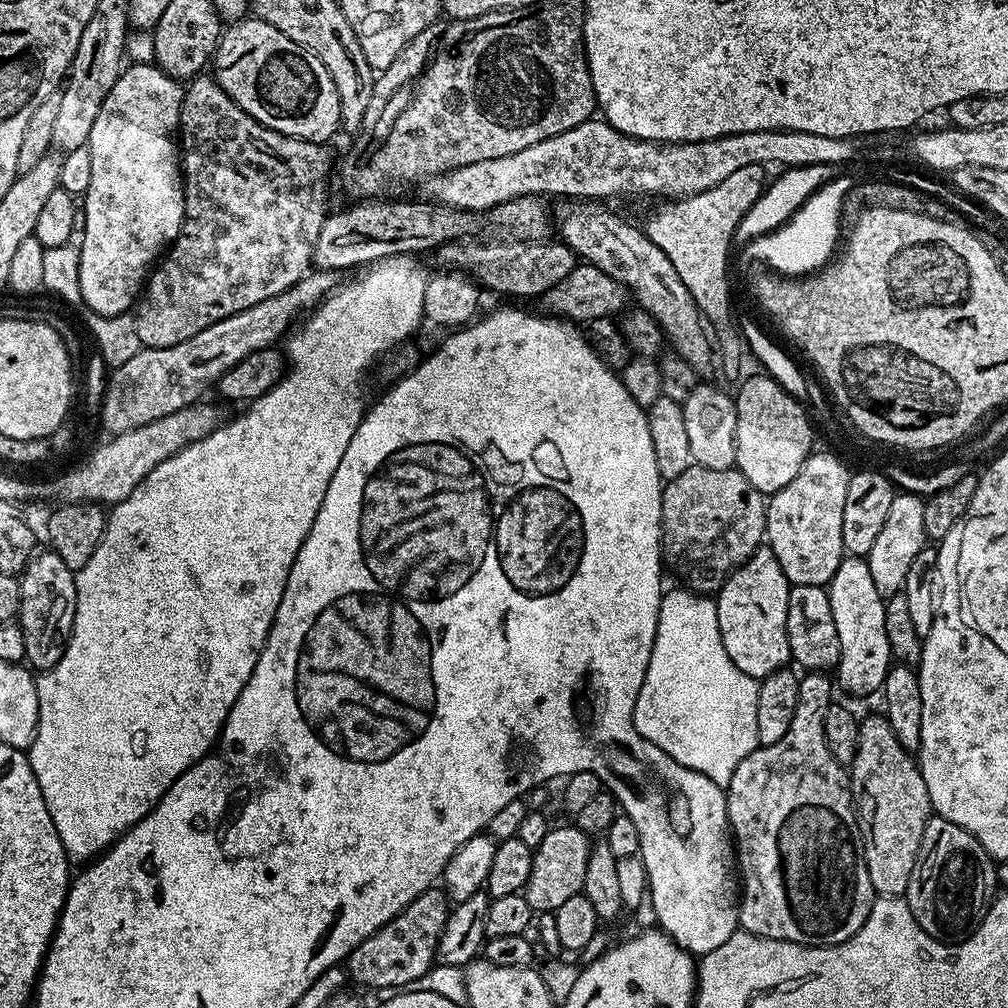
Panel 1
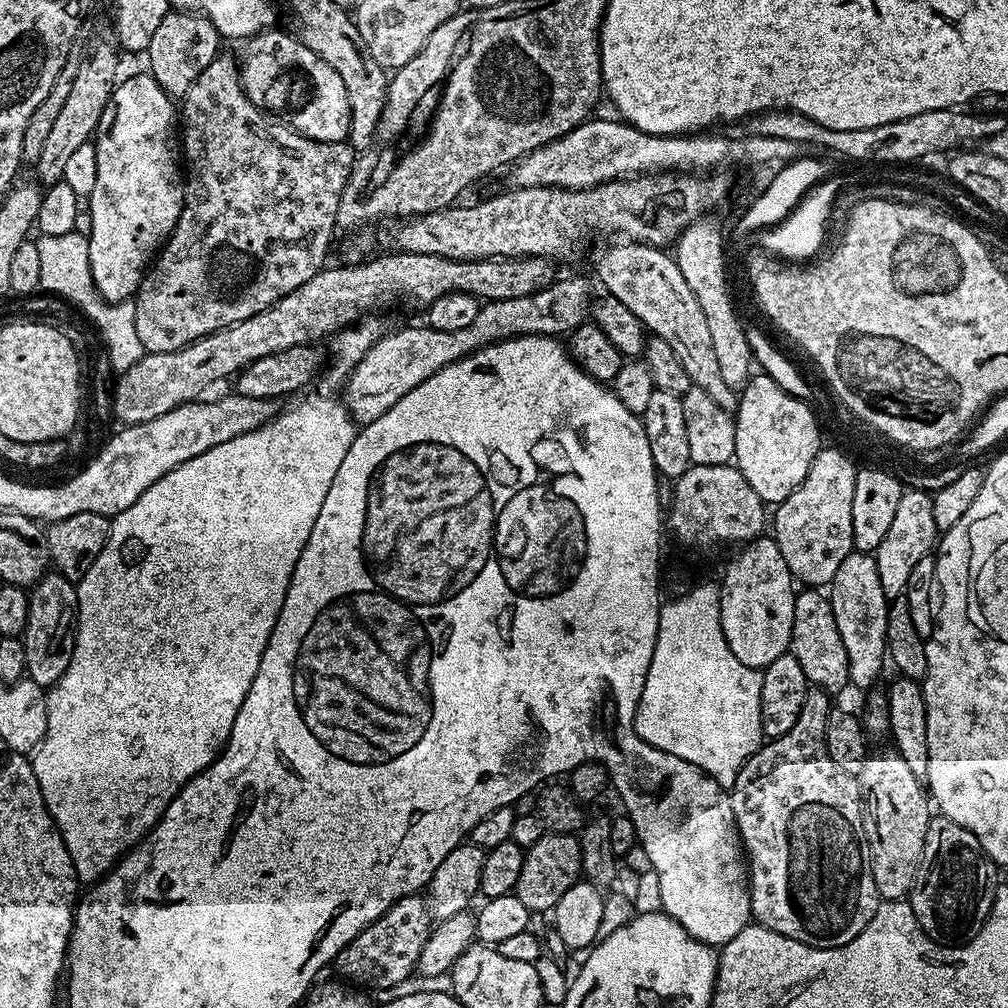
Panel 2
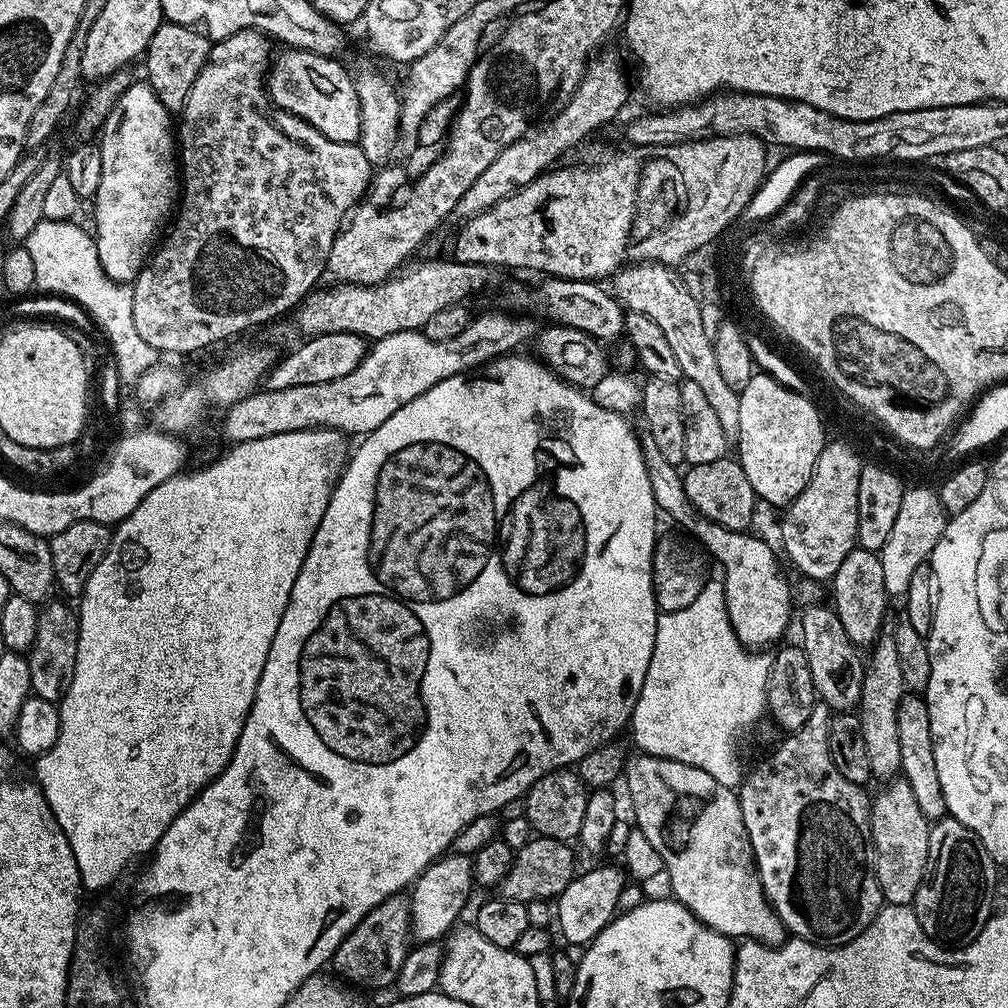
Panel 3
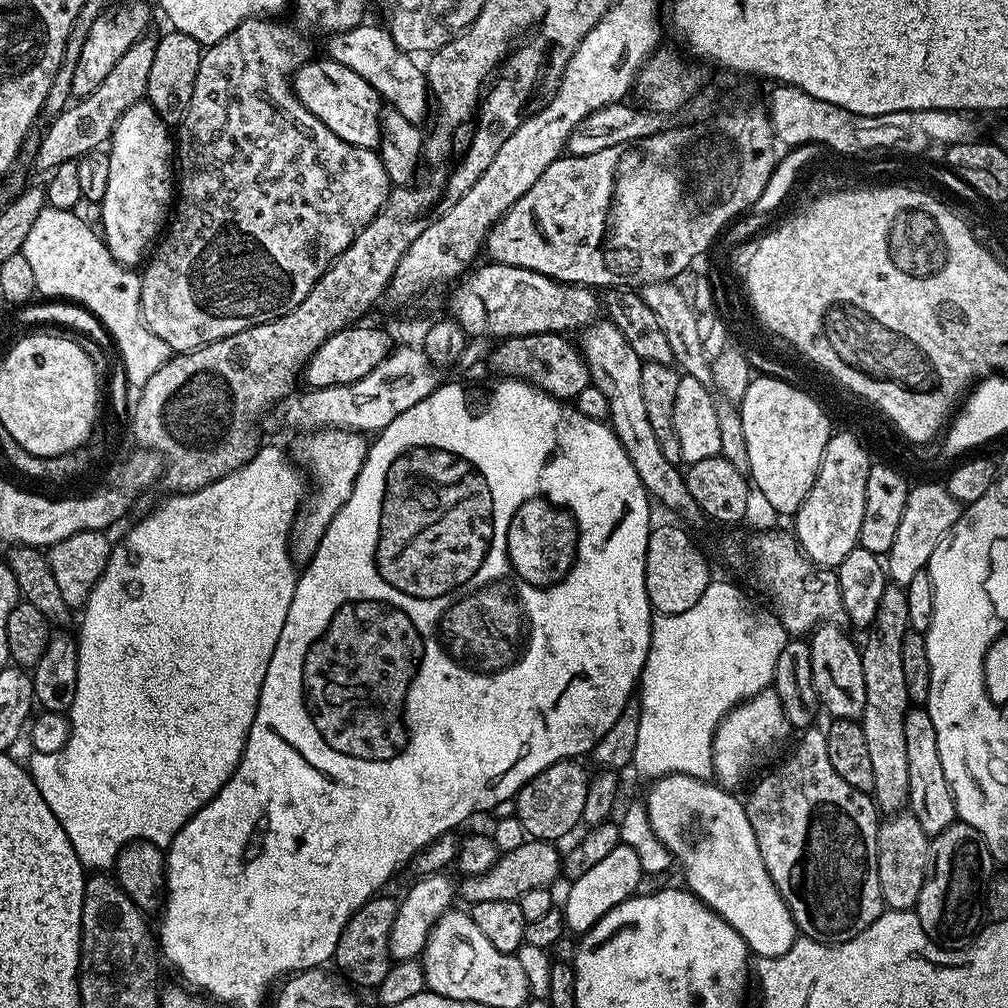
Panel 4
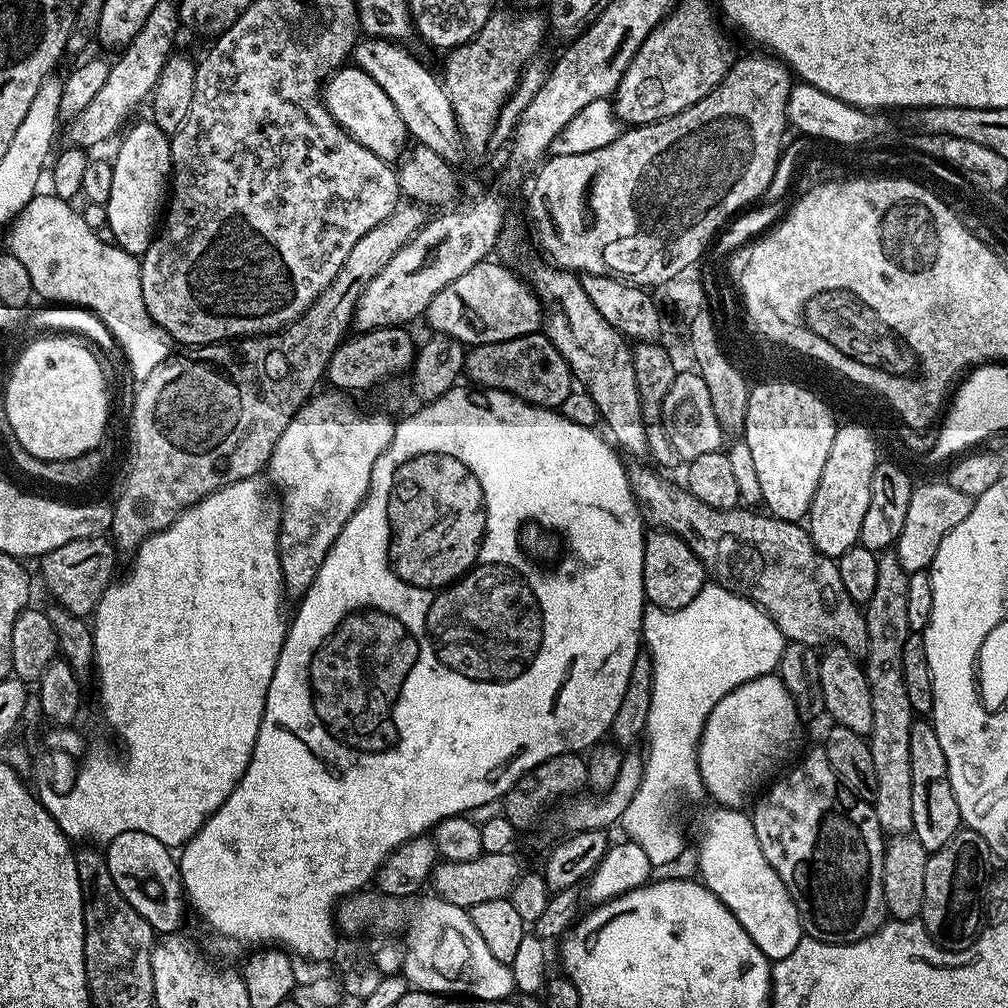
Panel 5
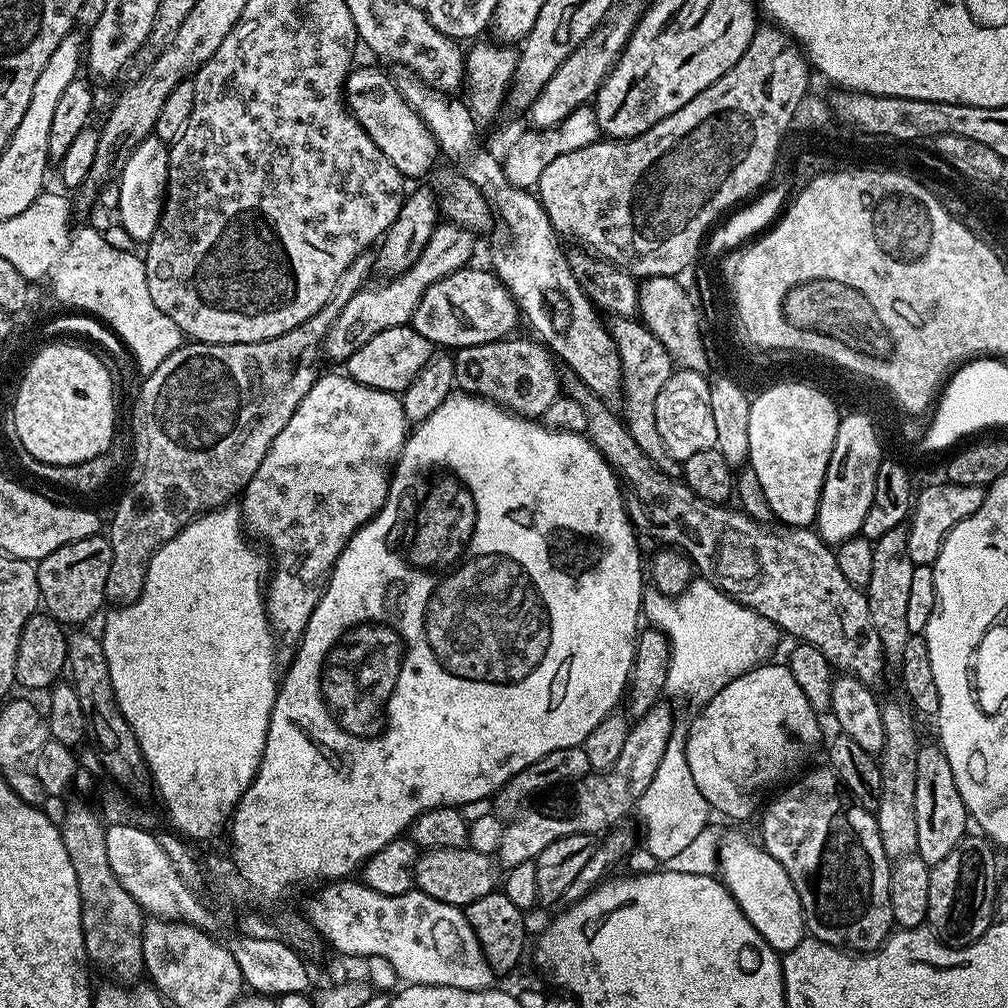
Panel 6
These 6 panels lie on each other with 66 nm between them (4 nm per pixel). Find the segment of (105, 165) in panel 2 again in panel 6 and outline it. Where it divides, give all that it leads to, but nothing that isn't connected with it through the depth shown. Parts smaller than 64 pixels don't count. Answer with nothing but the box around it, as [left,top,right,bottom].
[114,134,169,240]

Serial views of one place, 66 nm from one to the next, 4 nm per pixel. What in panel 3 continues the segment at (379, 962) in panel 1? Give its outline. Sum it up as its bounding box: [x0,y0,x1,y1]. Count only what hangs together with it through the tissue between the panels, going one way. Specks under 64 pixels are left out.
[330,892,412,989]

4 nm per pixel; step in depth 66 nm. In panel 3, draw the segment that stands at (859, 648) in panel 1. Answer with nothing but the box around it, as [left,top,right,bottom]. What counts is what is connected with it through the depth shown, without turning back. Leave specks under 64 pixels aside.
[831,546,890,646]

